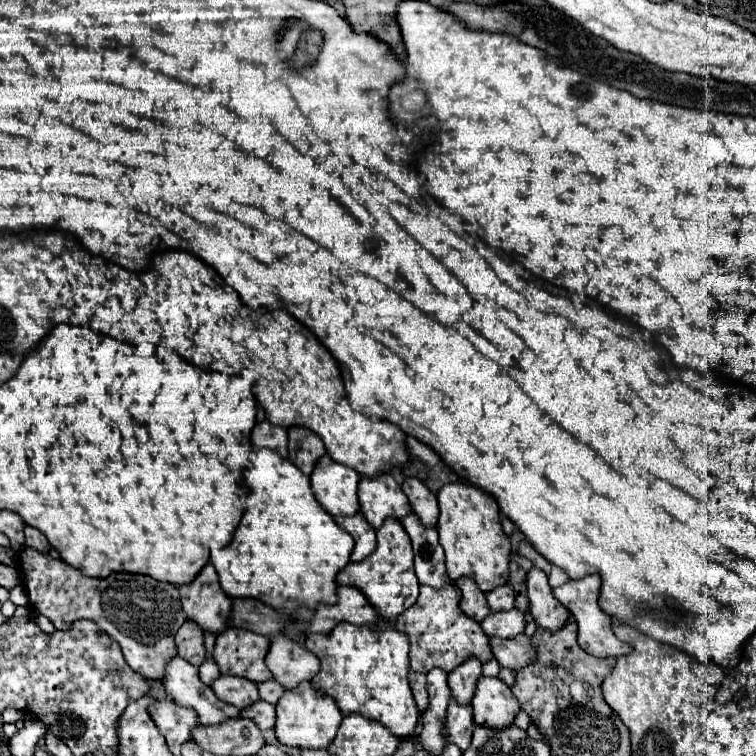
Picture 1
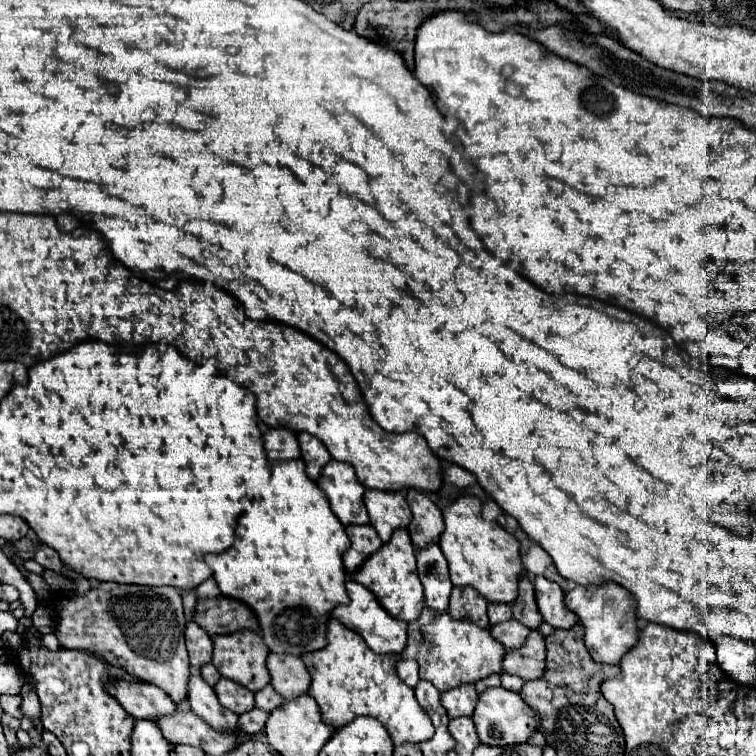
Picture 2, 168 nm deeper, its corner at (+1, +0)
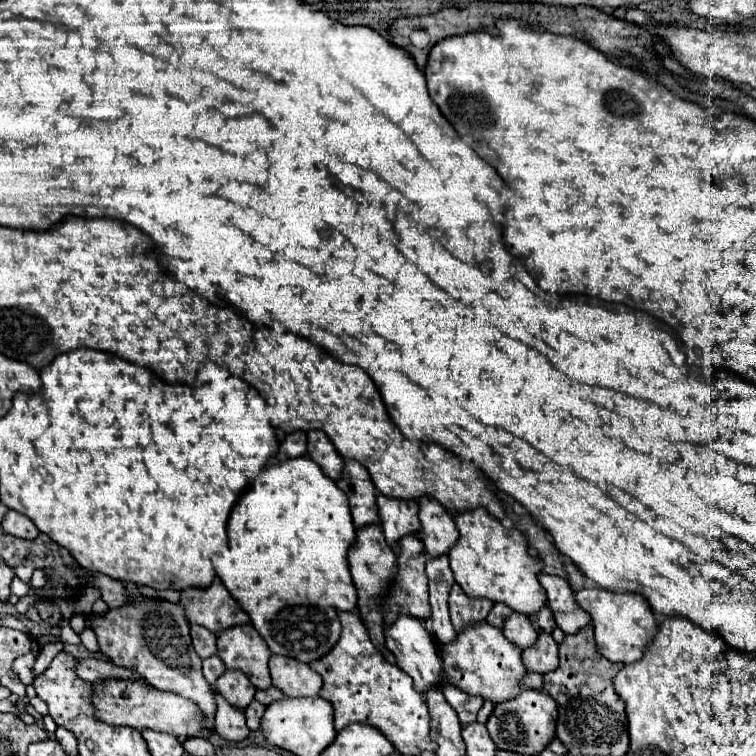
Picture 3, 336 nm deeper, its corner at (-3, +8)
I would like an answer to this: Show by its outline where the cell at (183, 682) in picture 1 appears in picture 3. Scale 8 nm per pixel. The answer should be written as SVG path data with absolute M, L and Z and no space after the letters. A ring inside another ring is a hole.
M217 691L213 695L215 695L215 703L217 703L215 731L229 741L243 741L249 735L249 727L245 725L243 711L233 707L231 703L227 703L227 699L223 695L219 695Z

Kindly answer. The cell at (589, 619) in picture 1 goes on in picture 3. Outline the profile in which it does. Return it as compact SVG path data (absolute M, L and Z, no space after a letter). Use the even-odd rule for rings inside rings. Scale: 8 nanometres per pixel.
M591 587L581 589L575 593L575 601L579 607L583 607L593 621L595 627L595 641L597 649L603 657L615 661L615 663L633 663L641 659L645 645L649 643L651 635L655 633L655 617L653 611L643 599L643 595L637 593L611 593L603 587Z

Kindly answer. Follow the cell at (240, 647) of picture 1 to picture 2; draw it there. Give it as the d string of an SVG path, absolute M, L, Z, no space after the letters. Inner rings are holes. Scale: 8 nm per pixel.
M237 631L213 639L213 665L217 671L235 683L251 689L253 693L269 683L265 659L267 645L255 631Z

